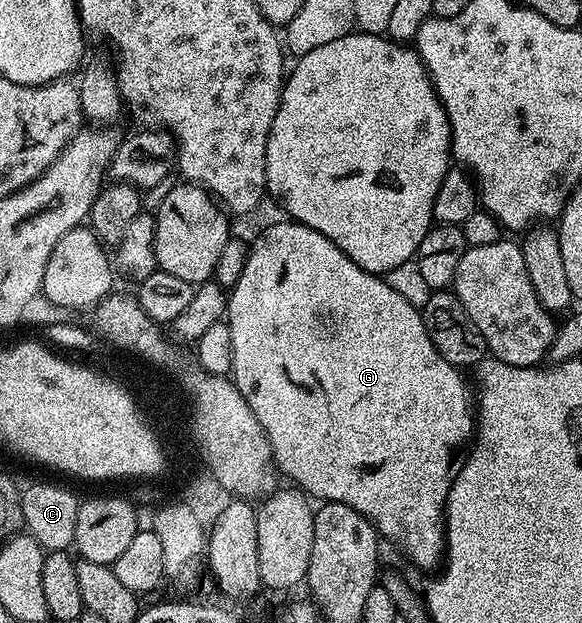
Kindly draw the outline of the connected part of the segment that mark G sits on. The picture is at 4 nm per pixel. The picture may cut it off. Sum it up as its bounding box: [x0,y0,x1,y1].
[224,219,476,570]

